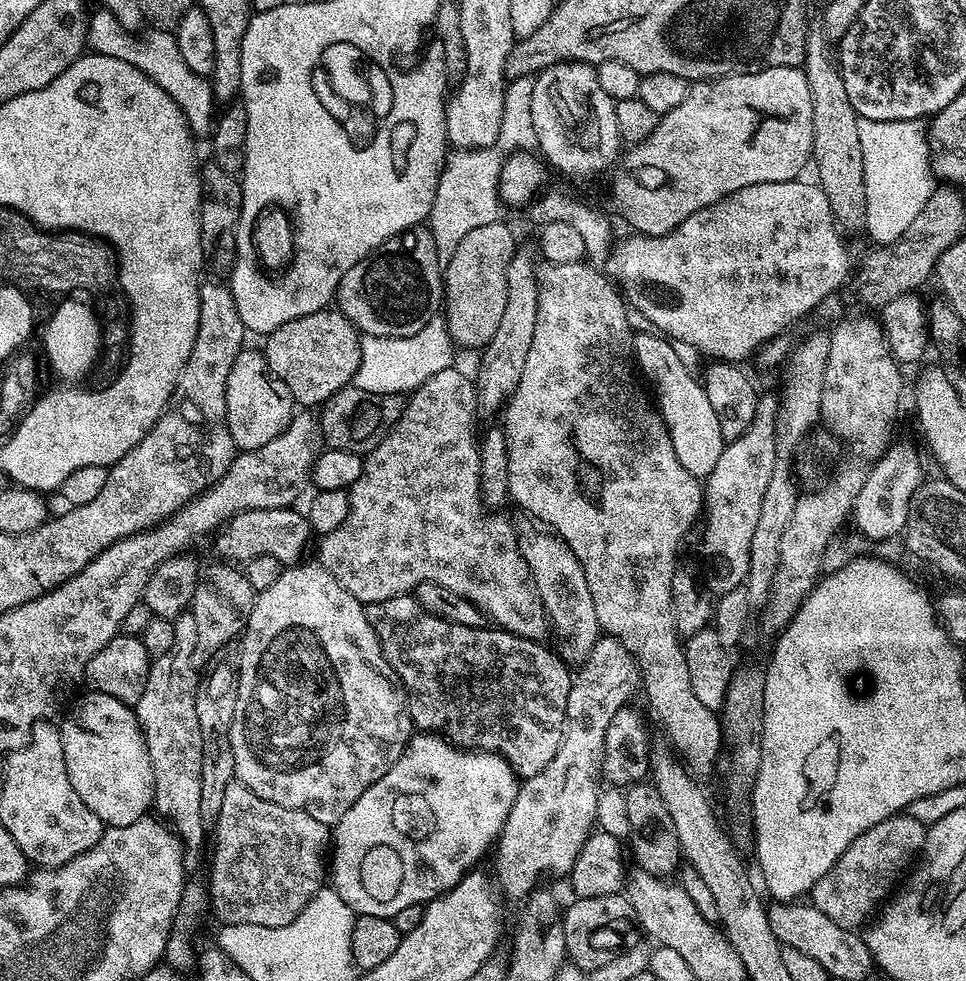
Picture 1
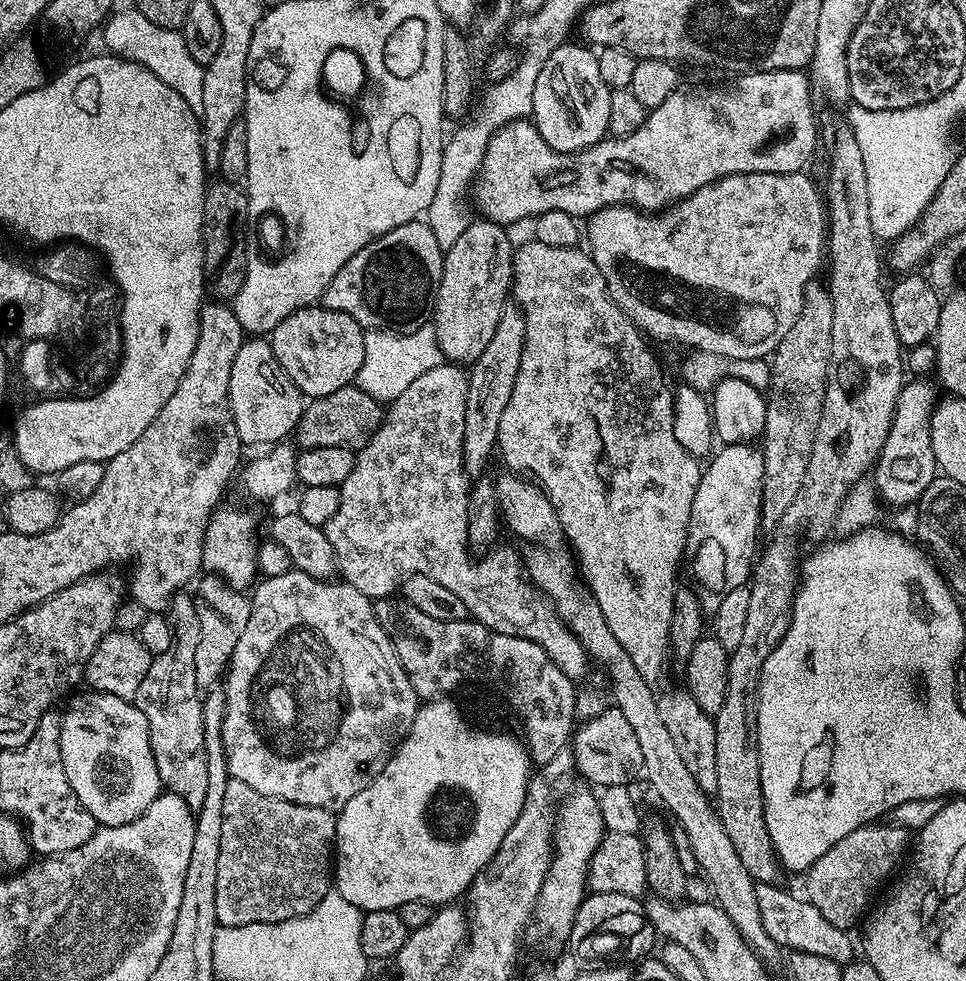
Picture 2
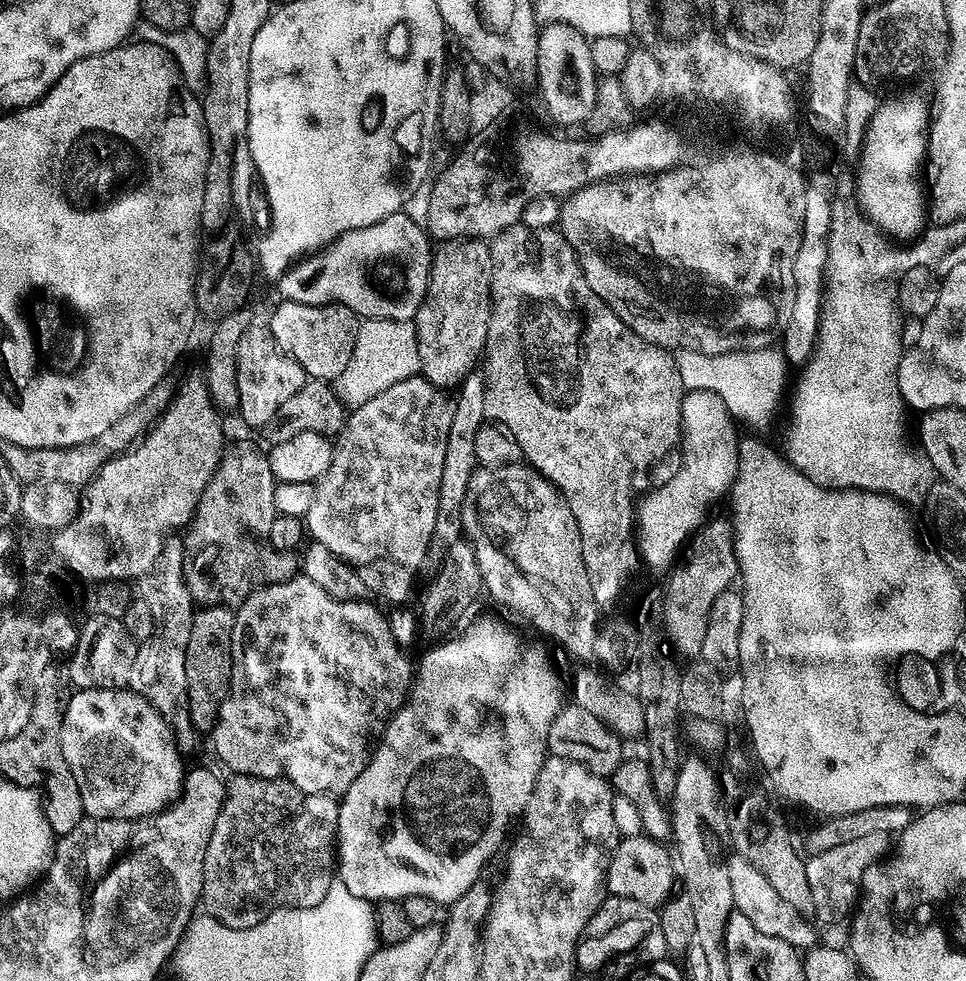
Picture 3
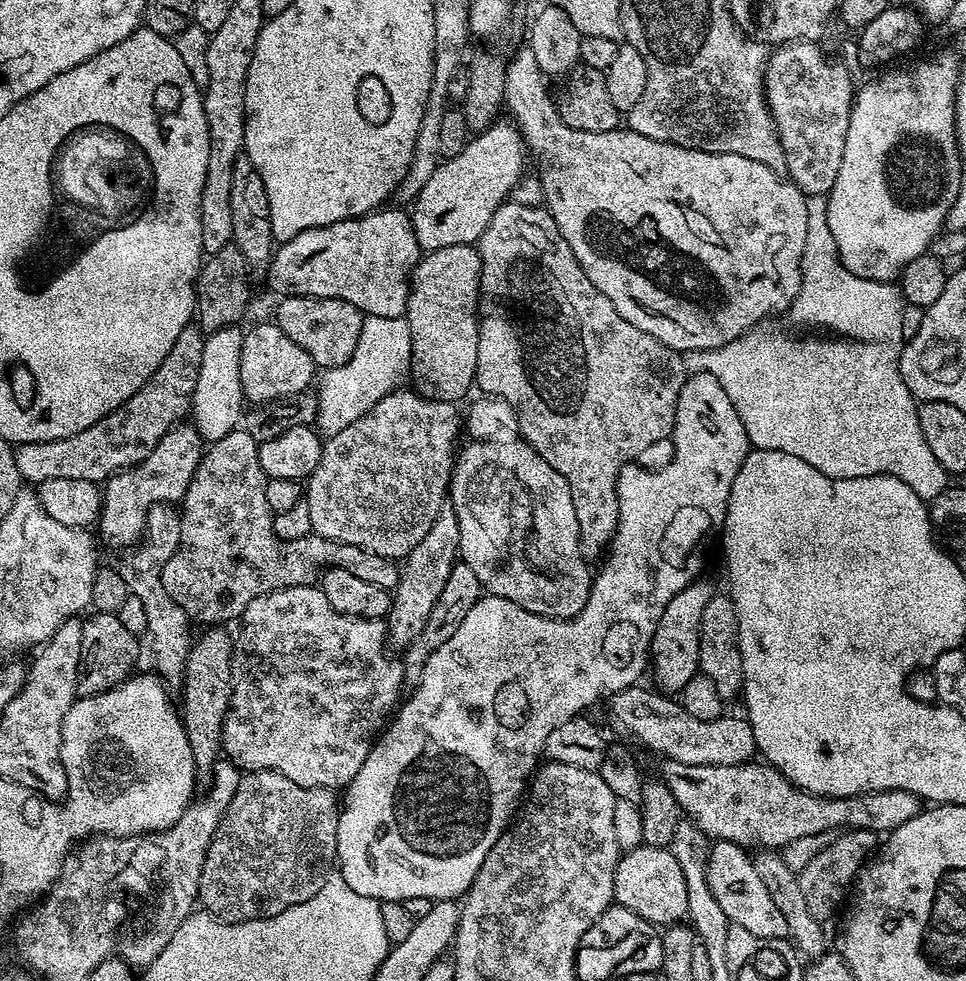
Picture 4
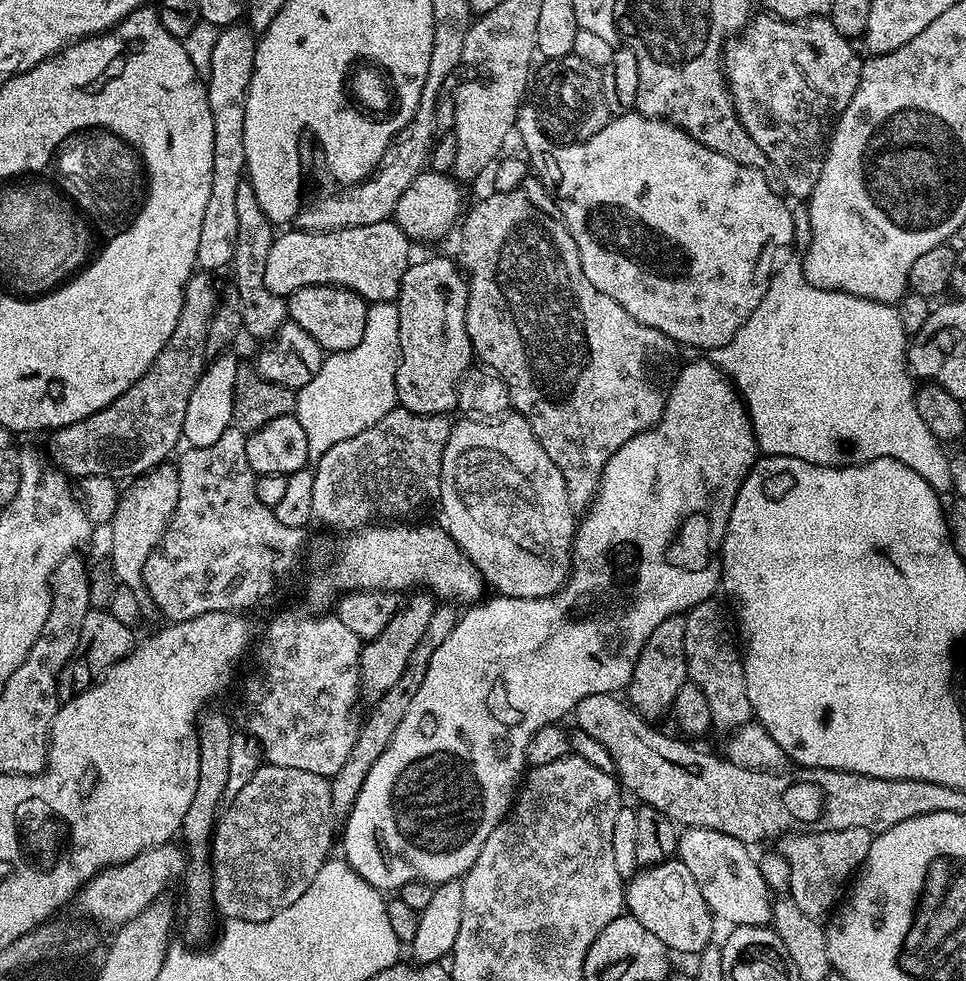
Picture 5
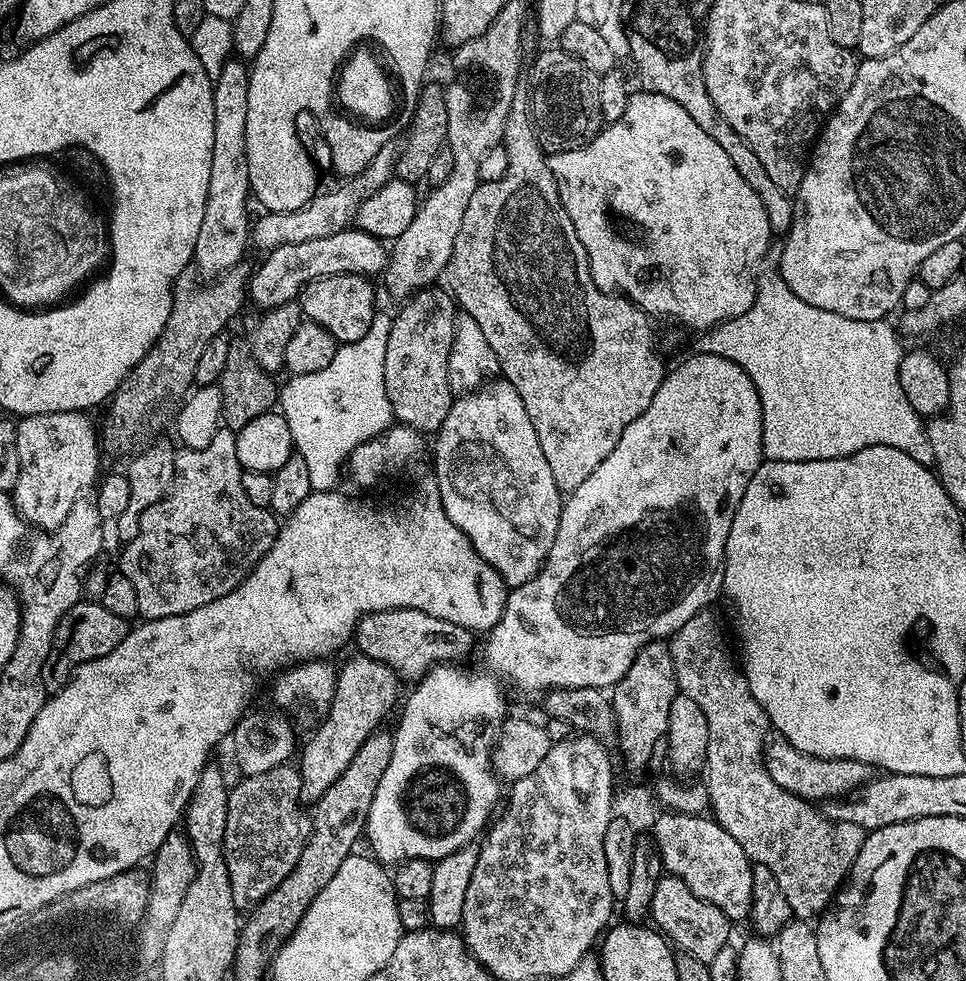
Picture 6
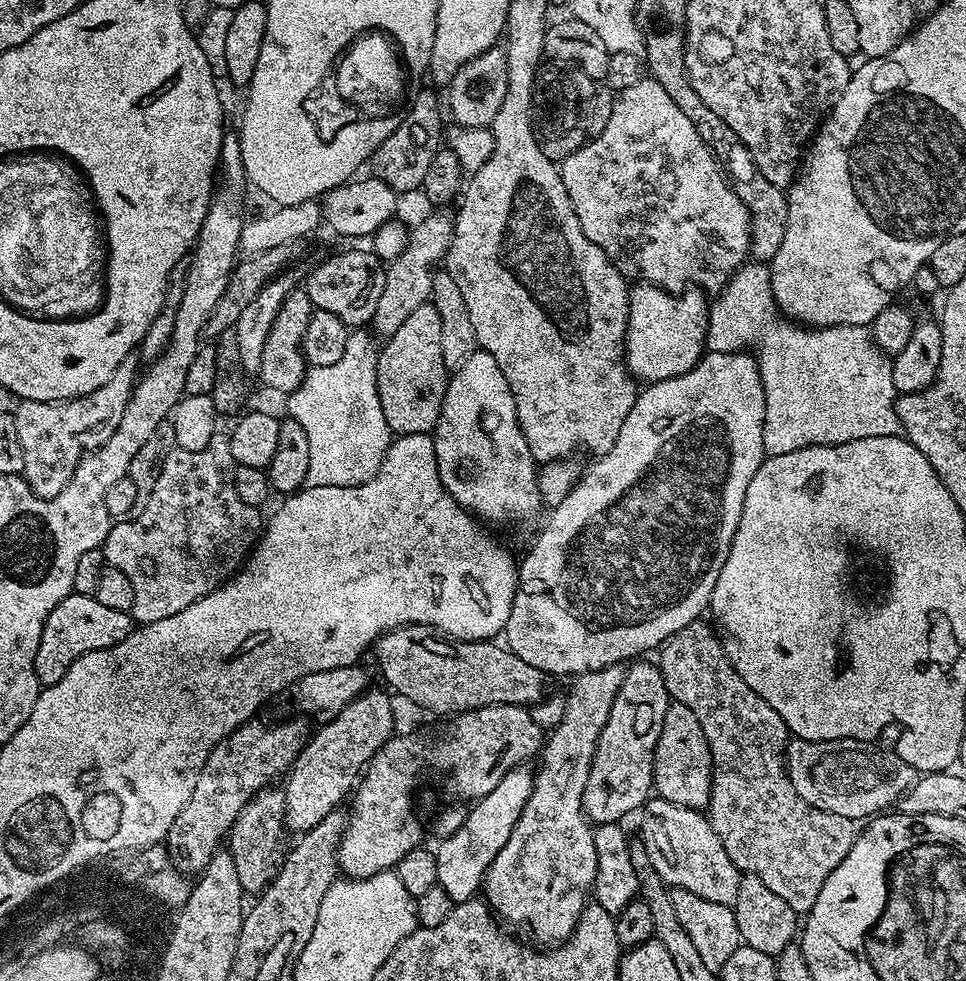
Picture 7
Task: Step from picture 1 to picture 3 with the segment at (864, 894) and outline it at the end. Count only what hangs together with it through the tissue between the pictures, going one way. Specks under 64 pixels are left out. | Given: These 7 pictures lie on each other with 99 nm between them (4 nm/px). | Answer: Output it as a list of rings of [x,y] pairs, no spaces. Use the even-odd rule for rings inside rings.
[[[866,834],[851,842],[842,842],[834,850],[826,850],[806,860],[806,879],[810,881],[810,898],[815,919],[821,925],[847,921],[860,899],[860,883],[872,866],[880,863],[890,852],[890,837],[886,834]]]

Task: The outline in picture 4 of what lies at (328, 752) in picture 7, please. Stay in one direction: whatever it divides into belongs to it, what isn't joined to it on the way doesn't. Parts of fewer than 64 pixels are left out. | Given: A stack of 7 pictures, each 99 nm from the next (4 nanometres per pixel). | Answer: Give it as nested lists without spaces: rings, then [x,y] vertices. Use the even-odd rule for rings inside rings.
[[[444,503],[440,517],[426,530],[426,538],[410,550],[400,568],[400,581],[392,592],[392,605],[386,617],[388,625],[388,643],[393,649],[407,648],[418,634],[422,634],[422,626],[426,626],[426,618],[430,618],[430,610],[434,610],[434,602],[442,595],[442,589],[450,578],[450,570],[458,563],[460,550],[460,531],[458,518],[451,503]]]

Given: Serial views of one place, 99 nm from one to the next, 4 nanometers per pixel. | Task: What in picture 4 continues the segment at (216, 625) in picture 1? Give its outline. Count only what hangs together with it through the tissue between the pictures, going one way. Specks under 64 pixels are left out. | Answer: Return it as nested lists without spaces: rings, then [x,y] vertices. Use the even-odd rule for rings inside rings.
[[[212,626],[193,639],[184,663],[184,697],[178,700],[180,719],[184,721],[186,738],[194,758],[197,777],[208,778],[216,771],[216,761],[221,759],[222,722],[232,693],[232,641],[227,627]]]

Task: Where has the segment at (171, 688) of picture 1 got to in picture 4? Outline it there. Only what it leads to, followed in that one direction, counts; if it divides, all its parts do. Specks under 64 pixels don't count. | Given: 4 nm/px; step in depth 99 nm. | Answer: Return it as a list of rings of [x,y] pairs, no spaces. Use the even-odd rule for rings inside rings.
[[[156,504],[148,511],[140,543],[125,555],[129,556],[125,558],[124,564],[119,565],[129,593],[137,596],[146,610],[148,629],[145,630],[143,636],[139,637],[139,667],[159,676],[169,685],[179,685],[183,681],[184,663],[193,642],[193,637],[188,636],[188,627],[190,627],[188,616],[182,610],[182,606],[178,606],[174,598],[170,598],[162,582],[162,570],[166,562],[170,562],[170,558],[178,550],[181,534],[179,511],[170,504]]]

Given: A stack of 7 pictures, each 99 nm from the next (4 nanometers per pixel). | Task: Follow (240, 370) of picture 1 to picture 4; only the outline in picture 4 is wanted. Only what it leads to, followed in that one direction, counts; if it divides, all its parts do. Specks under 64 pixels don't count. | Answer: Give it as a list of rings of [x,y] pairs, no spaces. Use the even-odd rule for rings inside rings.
[[[274,322],[256,324],[244,332],[241,352],[241,380],[245,401],[249,405],[271,404],[281,398],[295,398],[300,392],[309,391],[308,384],[317,375],[315,362],[293,342]]]

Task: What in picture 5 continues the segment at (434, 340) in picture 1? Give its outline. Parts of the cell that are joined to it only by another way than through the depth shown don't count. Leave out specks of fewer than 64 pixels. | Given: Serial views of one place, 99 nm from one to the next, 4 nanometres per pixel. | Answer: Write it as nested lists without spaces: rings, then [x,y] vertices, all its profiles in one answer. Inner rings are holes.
[[[392,302],[373,303],[368,310],[362,342],[345,352],[325,355],[318,374],[314,374],[314,378],[296,392],[294,414],[298,422],[302,422],[302,430],[306,430],[309,457],[319,458],[330,450],[330,446],[338,446],[338,442],[346,442],[346,438],[362,434],[366,426],[374,426],[378,418],[390,414],[390,410],[397,407],[396,361],[399,359],[396,305]]]

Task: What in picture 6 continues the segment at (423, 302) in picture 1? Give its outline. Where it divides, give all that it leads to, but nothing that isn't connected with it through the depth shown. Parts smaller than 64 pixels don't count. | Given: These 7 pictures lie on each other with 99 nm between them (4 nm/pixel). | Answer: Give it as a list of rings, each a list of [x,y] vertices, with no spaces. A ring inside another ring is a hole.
[[[352,226],[338,234],[330,234],[330,238],[313,238],[310,242],[294,242],[290,246],[278,246],[273,252],[267,253],[263,257],[257,268],[251,273],[248,282],[248,296],[257,304],[257,309],[267,310],[277,308],[286,302],[296,300],[302,289],[311,280],[317,280],[323,276],[333,276],[334,274],[358,274],[369,278],[376,278],[388,267],[390,252],[385,241],[379,240],[376,236],[371,236],[359,228]]]

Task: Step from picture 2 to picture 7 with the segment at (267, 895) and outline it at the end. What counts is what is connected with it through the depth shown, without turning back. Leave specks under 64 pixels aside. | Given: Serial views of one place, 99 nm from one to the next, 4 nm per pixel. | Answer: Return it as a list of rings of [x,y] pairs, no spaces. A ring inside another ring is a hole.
[[[269,786],[246,802],[246,806],[232,823],[226,837],[226,850],[234,858],[234,870],[238,870],[238,882],[246,894],[259,894],[268,887],[280,869],[286,855],[286,825],[284,822],[284,790],[280,786]]]

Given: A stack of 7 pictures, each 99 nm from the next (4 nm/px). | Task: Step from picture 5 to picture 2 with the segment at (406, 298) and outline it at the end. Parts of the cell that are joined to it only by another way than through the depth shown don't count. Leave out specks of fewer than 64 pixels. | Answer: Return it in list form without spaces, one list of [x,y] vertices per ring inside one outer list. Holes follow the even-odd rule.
[[[476,218],[459,235],[454,246],[445,251],[442,282],[438,286],[436,305],[431,318],[431,323],[436,325],[440,355],[445,361],[461,366],[471,366],[480,357],[482,350],[486,350],[490,338],[494,338],[494,330],[498,327],[498,318],[502,318],[502,310],[509,299],[512,282],[514,243],[512,244],[511,238],[508,237],[508,232],[509,229],[503,224]]]

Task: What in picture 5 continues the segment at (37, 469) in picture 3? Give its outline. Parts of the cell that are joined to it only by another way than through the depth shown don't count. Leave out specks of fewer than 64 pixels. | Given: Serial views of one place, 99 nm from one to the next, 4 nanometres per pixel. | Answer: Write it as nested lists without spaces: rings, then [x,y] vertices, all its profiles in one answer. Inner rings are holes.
[[[197,270],[188,278],[178,326],[174,326],[170,342],[162,346],[162,354],[154,358],[150,370],[146,370],[146,374],[142,374],[126,394],[114,398],[110,406],[90,414],[90,418],[82,422],[57,428],[47,437],[47,459],[65,476],[83,478],[106,474],[106,478],[128,482],[165,463],[171,457],[168,455],[177,451],[176,443],[181,443],[183,437],[191,391],[198,385],[206,367],[206,330],[218,303],[216,284],[207,275],[211,276],[207,271]]]

